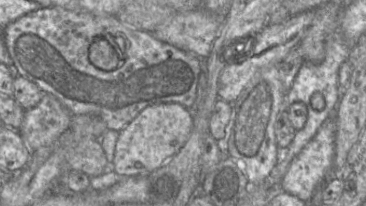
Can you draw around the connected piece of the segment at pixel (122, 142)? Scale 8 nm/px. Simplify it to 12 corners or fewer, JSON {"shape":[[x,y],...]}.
{"shape":[[179,103],[145,107],[117,138],[114,171],[148,176],[193,130]]}

